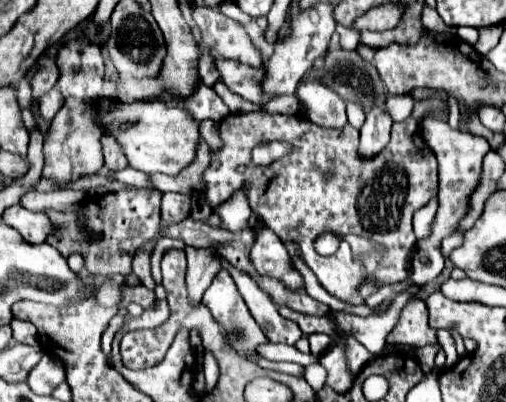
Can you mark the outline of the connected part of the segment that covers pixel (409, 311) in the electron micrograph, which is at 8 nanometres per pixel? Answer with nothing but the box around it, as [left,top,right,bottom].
[388,297,436,347]

